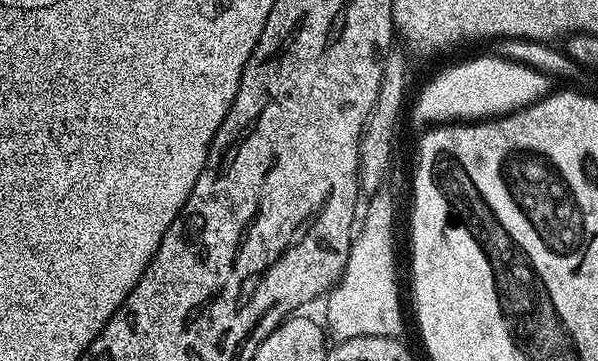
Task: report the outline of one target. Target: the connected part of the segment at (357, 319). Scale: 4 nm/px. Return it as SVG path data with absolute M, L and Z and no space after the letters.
M386 191L377 192L369 201L368 214L363 214L359 222L344 273L332 286L324 305L326 329L336 341L355 337L399 338L404 329L400 281L396 278L396 205Z

